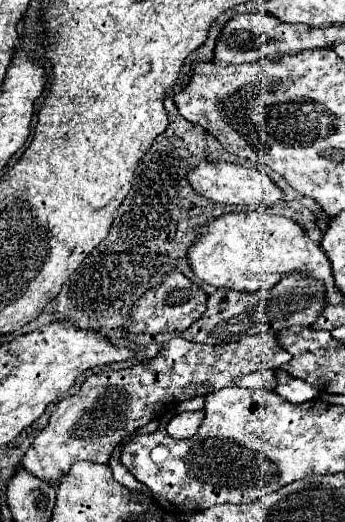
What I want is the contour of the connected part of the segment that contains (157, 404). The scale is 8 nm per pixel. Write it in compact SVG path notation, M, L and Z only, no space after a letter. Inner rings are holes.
M257 333L243 337L235 343L225 343L225 345L201 345L193 343L181 337L175 337L163 345L163 349L149 361L139 363L135 367L123 369L123 371L103 371L97 375L89 375L79 393L73 397L67 397L59 401L51 413L51 419L47 427L35 437L33 445L27 449L23 457L23 467L39 477L45 483L59 485L61 477L67 475L73 463L77 461L91 461L91 463L107 463L113 449L123 443L131 433L135 433L139 427L147 425L149 421L165 415L167 411L175 409L181 401L187 401L195 395L209 395L215 389L223 389L231 385L231 379L251 373L257 369L279 369L291 359L291 355L279 345L277 335L273 333Z

